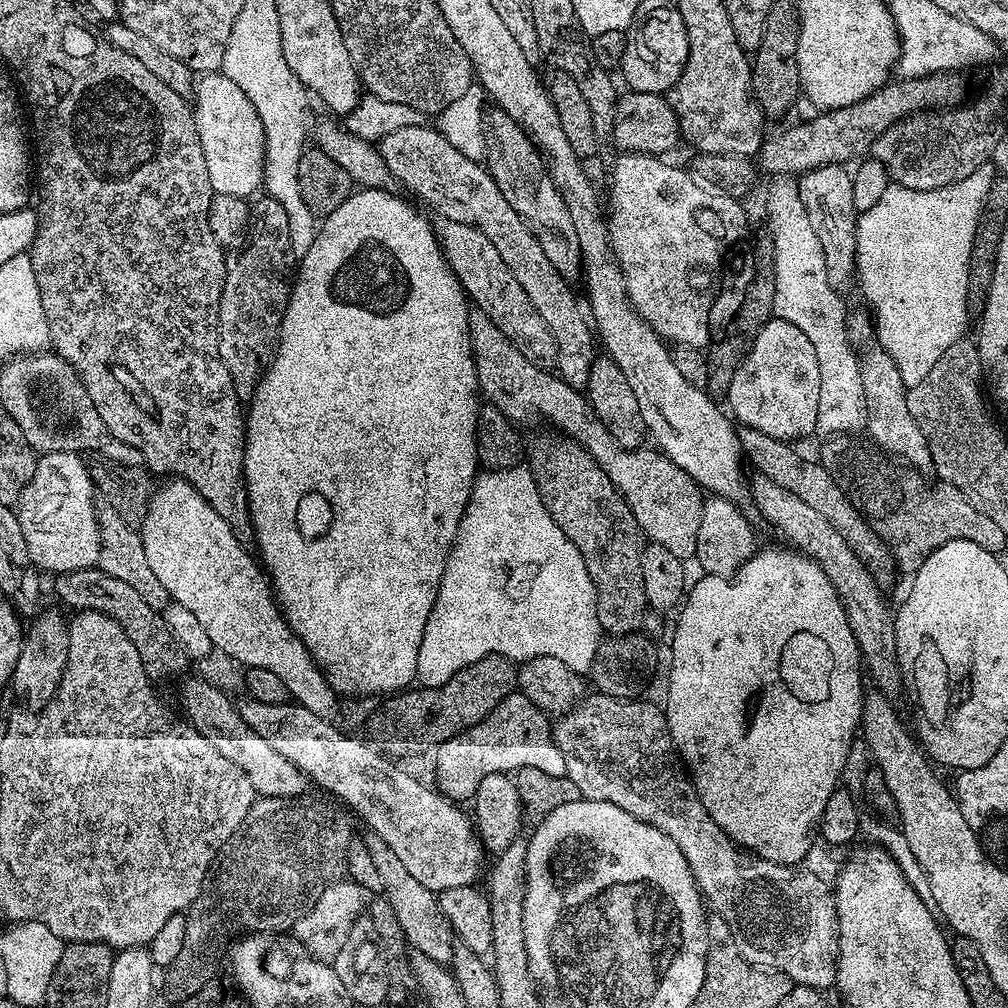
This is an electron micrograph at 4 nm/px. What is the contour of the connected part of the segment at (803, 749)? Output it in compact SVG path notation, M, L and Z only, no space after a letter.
M783 546L783 547L784 547L784 548L764 548L764 547L761 547L761 548L760 548L760 549L759 549L759 551L757 551L757 553L756 553L756 555L754 555L754 556L751 556L751 557L750 557L750 558L749 558L749 560L748 560L748 561L747 561L747 562L745 562L745 564L743 564L743 565L742 565L742 566L741 566L741 567L740 567L740 568L739 568L739 570L738 570L738 571L736 571L736 573L734 573L734 574L733 574L733 575L732 575L732 576L710 576L710 575L707 575L707 574L706 574L706 575L705 575L705 576L704 576L704 577L703 577L703 578L701 578L701 581L700 581L700 582L698 582L698 584L697 584L697 585L696 585L696 586L694 586L694 588L693 588L693 589L690 589L690 590L688 590L688 591L687 591L687 592L686 592L686 595L685 595L685 597L684 597L684 599L683 599L683 601L682 601L682 607L681 607L681 608L680 608L680 609L679 609L679 612L680 612L680 611L681 611L681 612L680 612L680 617L678 617L678 618L677 618L677 620L676 620L676 633L674 633L674 634L673 634L673 636L672 636L672 634L671 634L671 636L670 636L670 649L671 649L671 652L672 652L672 667L671 667L671 668L670 668L670 670L669 670L669 694L668 694L668 696L667 696L667 697L666 697L666 699L665 699L665 700L664 700L664 701L663 701L663 704L662 704L662 711L663 711L663 713L664 713L664 716L665 716L665 717L666 717L666 719L668 719L668 735L669 735L669 736L671 736L671 738L672 738L672 742L673 742L673 745L674 745L674 747L675 747L675 749L676 749L676 751L677 751L677 753L678 753L678 755L679 755L679 757L680 757L680 759L681 759L681 761L682 761L682 763L683 763L683 765L684 765L684 767L685 767L685 769L686 769L686 771L687 771L687 773L688 773L688 775L689 775L689 776L691 776L691 778L692 778L692 784L693 784L693 785L694 785L694 787L696 787L696 793L697 793L697 794L698 794L698 798L699 798L699 799L700 799L700 801L701 801L701 802L702 802L702 806L706 806L706 810L707 810L707 811L708 811L708 813L709 813L709 814L710 814L710 818L714 818L714 822L718 822L718 826L722 826L722 830L723 830L723 831L724 831L724 833L725 833L725 834L727 834L727 835L728 835L728 837L729 837L729 838L731 838L731 839L732 839L732 840L733 840L733 841L734 841L734 843L735 843L735 844L738 844L738 845L740 845L740 847L742 847L742 848L746 848L746 849L748 849L748 851L749 851L749 852L755 852L755 853L756 853L756 855L757 855L757 856L761 856L761 857L762 857L762 858L766 858L766 859L767 859L767 860L769 860L769 861L770 861L770 862L778 862L778 863L779 863L779 864L794 864L794 865L799 865L799 864L800 864L800 863L801 863L801 862L804 862L804 861L807 861L807 860L804 860L804 859L806 859L806 858L807 858L807 856L808 856L808 851L810 851L810 850L811 850L811 848L812 848L812 836L813 836L813 840L814 840L814 833L815 833L815 832L816 832L816 831L817 831L817 828L818 828L818 825L819 825L819 822L820 822L820 819L821 819L821 818L822 818L822 810L826 810L826 802L830 802L830 794L834 794L834 790L835 790L835 789L836 789L836 787L837 787L837 786L838 786L838 785L839 785L839 784L840 784L840 783L841 783L841 780L842 780L842 777L843 777L843 774L844 774L844 767L845 767L845 766L846 766L846 758L847 758L847 757L848 757L848 755L849 755L849 754L850 754L850 746L851 746L851 745L852 745L852 742L853 742L853 739L854 739L854 733L852 733L852 731L854 731L854 730L855 730L855 728L856 728L856 731L857 731L857 729L859 729L859 728L860 728L860 727L861 727L861 724L862 724L862 701L863 701L863 699L864 699L864 697L865 697L865 695L866 695L866 689L864 689L864 688L863 688L863 686L862 686L862 685L860 685L860 676L861 676L861 680L862 680L862 661L861 661L861 658L860 658L860 652L859 652L859 650L857 650L857 648L856 648L856 639L855 639L855 638L854 638L854 630L850 630L850 622L849 622L849 621L848 621L848 619L847 619L847 618L846 618L846 610L845 610L845 609L844 609L844 607L843 607L843 606L842 606L842 602L841 602L841 601L840 601L840 599L839 599L839 598L838 598L838 594L837 594L837 593L836 593L836 591L835 591L835 590L834 590L834 586L830 586L830 578L826 578L826 574L825 574L825 573L824 573L824 572L823 572L823 570L821 570L821 569L820 569L820 568L819 568L819 567L818 567L818 565L816 565L816 562L815 562L815 561L814 561L814 560L812 560L812 559L810 559L810 558L809 558L809 556L806 556L806 555L804 555L804 553L802 553L802 552L797 552L797 551L795 551L795 550L793 550L793 549L792 549L792 548L791 548L791 547L788 547L788 546Z

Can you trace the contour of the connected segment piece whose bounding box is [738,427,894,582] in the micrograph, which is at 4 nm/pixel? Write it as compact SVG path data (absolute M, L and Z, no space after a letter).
M741 427L738 435L741 453L747 461L749 458L759 475L770 478L770 482L778 482L782 490L790 490L790 494L802 498L802 502L807 502L813 510L818 510L818 514L822 514L822 518L826 518L826 522L830 522L830 526L834 526L834 530L838 530L842 538L846 538L846 542L858 553L877 581L885 582L884 580L891 578L892 572L894 573L892 551L880 541L878 534L850 499L849 493L823 464L815 459L812 461L799 456L792 449L795 447L791 443L770 438L770 434L762 434L762 430Z

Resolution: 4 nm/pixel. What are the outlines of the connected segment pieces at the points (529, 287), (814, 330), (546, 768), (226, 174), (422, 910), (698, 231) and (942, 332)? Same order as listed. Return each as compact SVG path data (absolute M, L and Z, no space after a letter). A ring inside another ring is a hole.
M424 124L406 126L402 130L394 130L394 134L386 134L378 142L378 151L380 157L386 162L389 177L395 183L397 180L402 187L409 188L416 196L421 196L430 207L440 211L439 215L443 219L474 226L478 230L482 230L482 234L486 234L486 238L490 238L490 242L494 242L494 250L498 250L498 254L502 254L502 262L506 262L510 274L514 274L514 278L518 278L518 286L522 286L522 290L526 290L526 298L530 298L534 310L538 310L542 322L546 322L554 342L558 344L560 378L572 388L587 389L590 366L598 355L598 344L594 339L593 325L590 323L585 309L581 305L581 309L576 305L576 296L572 293L573 285L560 275L554 262L550 262L550 258L546 258L546 250L542 250L538 238L534 238L534 234L526 226L524 219L516 213L514 206L510 206L510 202L506 202L502 190L498 190L487 167L479 160L466 158L466 154L462 154L462 150L454 150L454 146L450 146L450 142L446 142L446 138L442 138L442 134L436 131L435 127Z
M790 178L774 183L766 200L768 240L774 245L776 254L776 293L772 311L779 319L802 330L804 337L810 338L814 346L818 370L822 374L822 390L818 390L817 429L821 433L828 432L824 434L829 437L863 433L868 422L868 411L864 405L858 356L852 353L853 345L846 331L844 304L836 297L837 289L830 283L824 269L821 242L810 228L810 218L802 204L799 185Z
M519 690L512 692L506 698L502 698L502 702L498 702L498 706L494 706L494 710L490 710L490 714L486 714L482 722L478 722L478 726L470 726L470 730L442 742L435 749L435 787L453 802L468 802L475 797L478 782L482 782L486 774L498 774L499 772L514 774L519 768L533 768L543 770L546 774L566 776L566 758L562 758L562 750L558 750L554 742L553 725L550 720L548 724L548 720L549 717L538 706L534 706L530 698L523 696Z
M223 71L203 73L195 81L194 115L198 138L202 142L202 154L206 154L206 170L210 173L210 186L215 194L234 194L235 196L251 197L255 188L259 189L264 175L264 131L262 122L246 94L224 75Z
M371 834L365 835L362 843L368 848L374 860L375 869L378 870L379 879L382 881L381 893L383 899L390 902L394 915L398 917L398 926L402 926L404 937L417 953L428 956L437 964L447 965L451 961L454 951L454 933L448 924L447 918L442 914L437 893L431 892L422 882L416 881L406 866L396 857L394 850L382 842L382 838Z
M624 154L621 160L612 168L612 205L606 208L606 223L608 226L608 241L612 243L612 254L620 264L620 269L626 282L626 290L630 302L636 308L639 316L645 320L660 335L660 339L673 345L685 344L703 349L710 340L710 321L714 311L714 301L718 291L718 281L722 275L722 265L726 260L724 240L729 240L732 246L739 245L745 239L744 231L748 228L748 216L744 213L744 204L732 196L723 196L720 192L711 192L694 182L694 178L683 168L675 168L667 164L667 159L647 154Z
M991 163L984 164L978 170L974 170L974 174L970 174L950 186L942 186L938 190L912 190L910 188L890 186L884 191L882 198L878 198L878 202L874 202L874 206L870 206L870 210L859 213L856 221L856 263L854 265L854 276L857 281L860 279L860 292L868 299L868 304L872 307L870 312L874 317L875 339L880 339L879 347L892 356L892 360L896 363L896 368L900 372L905 389L918 386L918 382L922 382L922 378L926 378L926 374L930 374L930 366L934 366L934 362L938 362L938 358L942 358L942 354L946 354L946 350L950 350L950 346L954 346L961 340L965 335L964 327L970 323L968 314L970 250L974 242L974 234L978 226L980 212L984 209L984 201L988 199L988 192L992 188L992 182L998 176L998 172L995 172L992 167Z

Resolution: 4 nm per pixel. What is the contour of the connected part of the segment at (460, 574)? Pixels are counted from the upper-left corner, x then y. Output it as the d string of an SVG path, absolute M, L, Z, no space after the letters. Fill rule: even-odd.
M531 467L481 471L472 484L458 534L448 552L434 610L430 610L422 642L418 644L416 680L419 687L442 686L454 678L454 674L487 656L505 656L513 662L539 656L558 658L566 662L570 670L588 674L598 646L596 587L578 546L574 546L574 542L562 534L558 522L550 518L538 494Z

